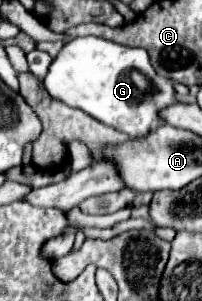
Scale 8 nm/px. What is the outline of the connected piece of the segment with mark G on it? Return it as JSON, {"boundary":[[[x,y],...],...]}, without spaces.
{"boundary":[[[96,36],[64,44],[44,78],[44,86],[52,98],[84,110],[102,124],[128,134],[132,140],[146,138],[152,132],[152,124],[154,128],[166,124],[160,112],[178,102],[174,82],[154,70],[146,50]]]}

